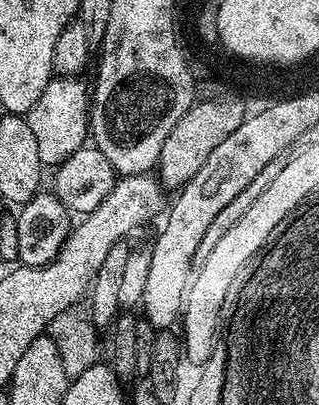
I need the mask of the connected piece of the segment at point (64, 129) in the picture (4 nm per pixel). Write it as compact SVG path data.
M54 77L50 79L47 89L43 89L43 97L35 101L35 105L27 116L35 142L39 144L39 161L46 168L60 168L61 164L71 157L79 148L86 146L90 138L89 108L91 91L81 84L77 77Z

